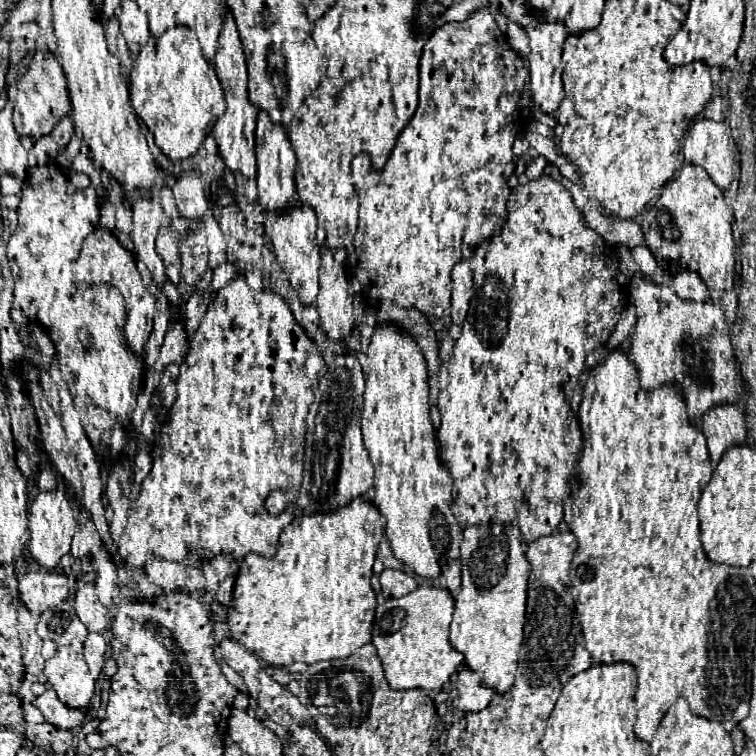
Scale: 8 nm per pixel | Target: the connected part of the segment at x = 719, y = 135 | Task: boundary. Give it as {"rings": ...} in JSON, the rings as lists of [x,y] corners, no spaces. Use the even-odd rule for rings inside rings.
{"rings":[[[722,98],[721,102],[723,102],[723,112],[725,112],[725,120],[723,122],[713,122],[713,120],[707,120],[707,118],[697,118],[697,120],[691,122],[691,128],[689,126],[685,128],[685,132],[683,132],[683,156],[685,156],[687,162],[705,168],[709,172],[711,180],[717,184],[717,188],[725,190],[733,180],[735,157],[731,145],[734,143],[730,135],[731,127],[727,123],[729,110]]]}

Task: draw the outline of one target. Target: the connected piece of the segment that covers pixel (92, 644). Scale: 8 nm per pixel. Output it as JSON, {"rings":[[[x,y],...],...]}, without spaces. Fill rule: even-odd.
{"rings":[[[89,636],[87,640],[87,648],[85,648],[85,662],[89,666],[89,672],[93,676],[99,676],[99,672],[103,670],[105,666],[105,654],[107,654],[109,646],[107,642],[103,640],[103,636]]]}

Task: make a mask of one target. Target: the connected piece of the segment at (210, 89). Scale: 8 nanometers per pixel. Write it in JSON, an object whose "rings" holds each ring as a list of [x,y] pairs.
{"rings":[[[171,28],[161,38],[151,38],[145,48],[141,48],[135,68],[130,72],[129,93],[133,112],[153,134],[159,150],[169,158],[193,156],[203,146],[205,138],[213,134],[217,120],[225,114],[225,90],[215,72],[203,60],[197,38],[189,28]]]}

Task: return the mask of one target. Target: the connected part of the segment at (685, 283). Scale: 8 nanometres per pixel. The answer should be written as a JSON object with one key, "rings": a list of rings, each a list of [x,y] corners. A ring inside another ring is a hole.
{"rings":[[[681,270],[677,276],[671,278],[669,286],[681,298],[689,298],[689,300],[705,300],[707,298],[707,288],[705,288],[701,276],[697,276],[697,272]]]}

